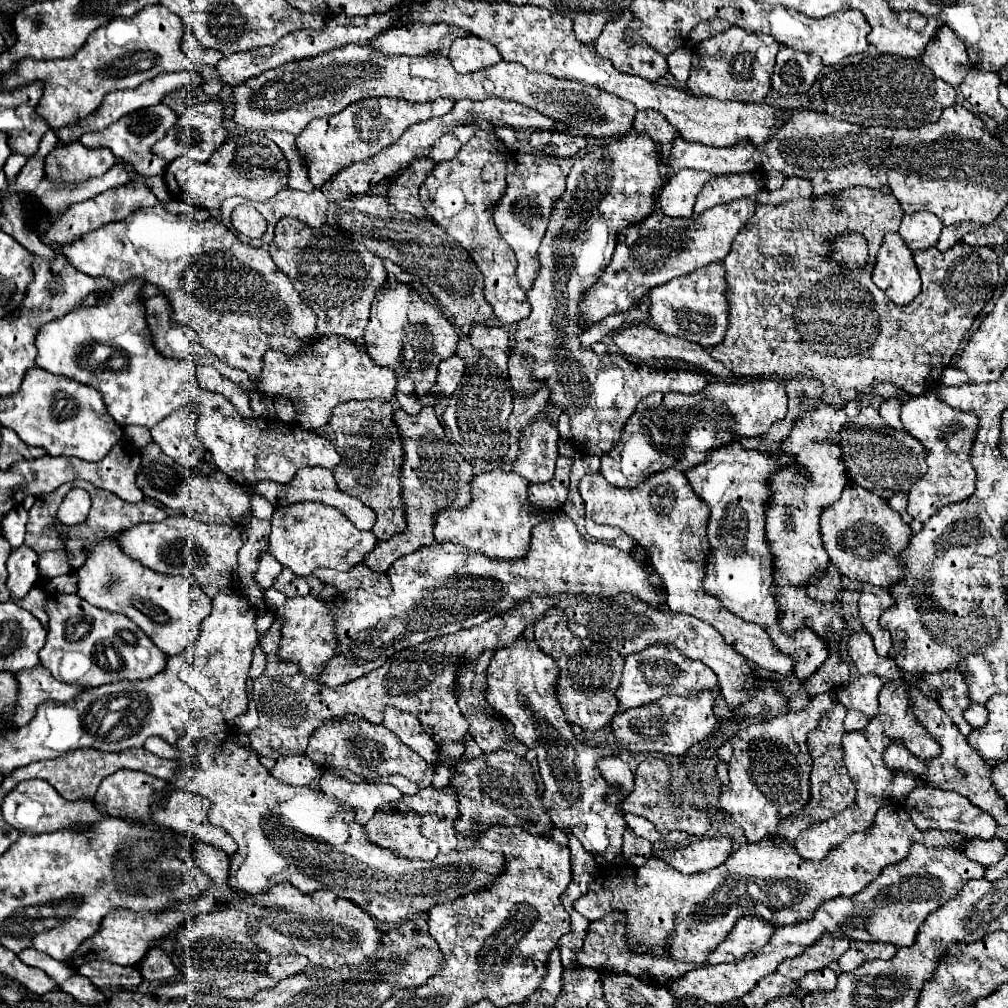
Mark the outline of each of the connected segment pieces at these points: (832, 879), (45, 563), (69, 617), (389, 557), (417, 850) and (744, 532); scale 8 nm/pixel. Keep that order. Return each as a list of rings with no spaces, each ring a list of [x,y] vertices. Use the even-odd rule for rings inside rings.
[[[886,805],[878,809],[876,821],[868,831],[850,835],[838,849],[830,851],[830,855],[820,861],[808,861],[796,855],[794,845],[788,839],[782,839],[782,835],[740,845],[726,863],[694,875],[682,875],[674,871],[674,867],[666,867],[662,859],[650,857],[642,867],[620,865],[602,871],[574,907],[588,921],[602,919],[620,909],[626,913],[628,945],[636,953],[654,951],[658,957],[702,965],[706,963],[708,953],[726,939],[742,915],[762,915],[774,927],[810,919],[824,901],[838,895],[850,897],[860,893],[886,865],[906,859],[912,843],[922,843],[926,847],[956,847],[984,867],[998,863],[1006,855],[1006,847],[998,837],[986,841],[978,837],[966,839],[966,835],[954,831],[922,831],[914,827],[904,807]]]
[[[66,483],[62,487],[58,487],[54,493],[46,493],[36,497],[36,503],[32,505],[32,509],[28,511],[28,523],[26,523],[26,539],[24,543],[28,543],[30,547],[34,547],[34,551],[38,553],[38,565],[40,565],[40,575],[52,579],[58,575],[66,575],[72,571],[76,571],[78,567],[82,567],[82,563],[86,561],[88,555],[88,547],[92,543],[98,543],[106,537],[112,537],[120,531],[130,529],[136,523],[142,521],[162,521],[168,515],[164,513],[164,509],[154,507],[148,501],[138,501],[138,503],[126,503],[114,495],[110,495],[110,491],[102,491],[98,487],[94,487],[92,483]],[[72,487],[80,487],[86,489],[92,497],[92,509],[90,515],[84,523],[80,523],[78,527],[66,527],[64,523],[58,523],[56,511],[64,499],[64,495],[72,489]]]
[[[48,595],[44,609],[50,617],[50,631],[40,649],[40,663],[58,681],[98,687],[124,679],[148,679],[166,667],[166,655],[138,625],[120,613],[96,609],[78,595]]]
[[[424,407],[418,415],[408,415],[402,409],[396,409],[394,423],[400,429],[400,435],[404,439],[404,467],[402,467],[402,501],[406,505],[406,531],[398,537],[378,543],[372,553],[368,553],[364,564],[372,571],[386,573],[392,563],[408,553],[418,551],[424,545],[430,545],[434,541],[434,515],[438,511],[450,509],[462,509],[470,505],[470,479],[474,477],[472,465],[456,451],[456,447],[448,441],[440,421],[434,415],[434,407]]]
[[[404,801],[398,803],[390,803],[390,805],[382,805],[374,817],[366,823],[366,833],[370,837],[370,841],[378,843],[384,849],[392,849],[394,853],[398,853],[400,857],[408,857],[408,859],[422,859],[422,861],[430,861],[438,855],[438,845],[432,843],[430,839],[426,839],[420,833],[420,819],[418,813],[412,811]]]
[[[738,441],[712,451],[710,459],[700,467],[692,467],[686,473],[688,483],[704,499],[710,509],[708,519],[708,541],[712,545],[706,559],[706,577],[704,587],[710,595],[718,597],[728,611],[742,617],[744,621],[752,621],[768,631],[776,647],[794,657],[798,663],[794,673],[798,679],[808,679],[824,661],[826,661],[826,639],[818,639],[814,631],[808,627],[802,631],[794,631],[786,635],[778,625],[780,609],[778,597],[772,591],[774,585],[774,555],[766,543],[766,505],[770,503],[770,479],[774,473],[796,467],[800,473],[804,469],[796,463],[792,453],[782,449],[776,451],[746,451]]]

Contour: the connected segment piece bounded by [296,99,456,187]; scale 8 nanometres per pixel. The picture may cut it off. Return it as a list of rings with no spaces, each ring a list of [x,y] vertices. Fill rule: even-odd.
[[[362,99],[338,115],[314,119],[314,123],[308,123],[302,135],[296,137],[296,145],[308,165],[312,185],[322,187],[322,183],[326,183],[326,179],[336,175],[342,167],[374,157],[382,149],[394,145],[410,125],[446,115],[454,103],[456,101],[452,99],[434,99],[428,103],[406,103],[402,99]]]

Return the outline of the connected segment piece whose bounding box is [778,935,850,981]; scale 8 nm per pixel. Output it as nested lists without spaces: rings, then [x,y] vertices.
[[[822,935],[810,949],[806,949],[802,955],[794,959],[786,959],[778,973],[788,979],[802,979],[810,971],[818,971],[828,967],[832,961],[838,961],[848,951],[848,937],[844,935]]]

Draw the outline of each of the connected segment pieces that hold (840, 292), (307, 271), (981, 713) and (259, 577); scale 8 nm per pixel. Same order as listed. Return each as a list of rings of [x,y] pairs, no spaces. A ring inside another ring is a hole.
[[[866,187],[848,189],[846,193],[840,195],[840,199],[836,199],[836,205],[832,203],[832,197],[814,197],[814,195],[808,197],[808,199],[788,199],[782,205],[758,205],[754,215],[746,221],[746,225],[734,237],[732,251],[722,261],[724,267],[726,267],[726,285],[728,285],[726,297],[728,297],[728,303],[730,303],[730,327],[728,327],[728,333],[726,333],[724,341],[720,345],[716,345],[710,355],[716,361],[724,363],[736,375],[760,375],[760,373],[764,373],[764,375],[794,375],[794,373],[802,375],[802,373],[806,373],[808,377],[820,379],[826,389],[836,389],[836,391],[840,391],[840,389],[854,389],[854,391],[864,393],[868,389],[868,385],[872,385],[876,381],[878,383],[890,381],[890,383],[894,383],[896,387],[900,387],[908,395],[926,395],[932,389],[936,389],[940,385],[942,371],[950,365],[952,357],[958,351],[960,341],[970,331],[974,319],[984,309],[986,301],[994,295],[994,289],[996,289],[996,283],[998,283],[998,255],[990,247],[970,247],[964,241],[956,243],[946,253],[940,253],[936,247],[930,247],[926,251],[918,251],[918,271],[920,271],[920,277],[922,277],[922,291],[920,291],[920,295],[912,303],[908,303],[908,305],[894,305],[872,283],[870,271],[874,267],[876,253],[878,253],[880,245],[882,245],[882,237],[888,231],[898,231],[900,219],[902,219],[902,211],[898,211],[898,201],[896,201],[894,195],[872,191],[872,189],[866,189]],[[846,231],[860,233],[866,239],[866,243],[870,245],[870,257],[868,257],[864,267],[850,269],[850,267],[842,267],[840,263],[834,263],[830,259],[830,249],[828,249],[826,241],[838,237],[838,235],[846,235]]]
[[[282,217],[278,221],[268,253],[276,267],[288,275],[304,303],[316,313],[318,333],[342,335],[352,341],[364,335],[374,293],[386,283],[386,269],[378,255],[332,225],[306,227],[294,217]]]
[[[972,703],[972,705],[968,707],[968,711],[964,711],[964,717],[970,721],[972,727],[982,727],[982,725],[986,725],[986,715],[988,715],[986,707],[984,707],[984,705],[978,705],[978,703]]]
[[[266,551],[266,553],[262,553],[262,557],[260,557],[260,563],[258,563],[260,567],[258,567],[258,571],[256,571],[256,575],[254,575],[254,579],[258,581],[258,583],[262,583],[262,587],[264,589],[268,589],[270,585],[272,585],[272,579],[276,577],[276,575],[280,575],[280,571],[282,571],[282,565]]]

